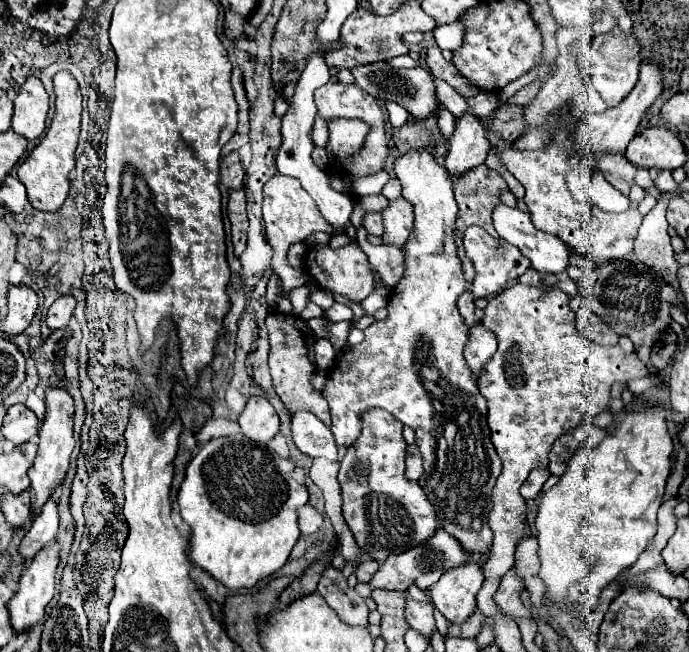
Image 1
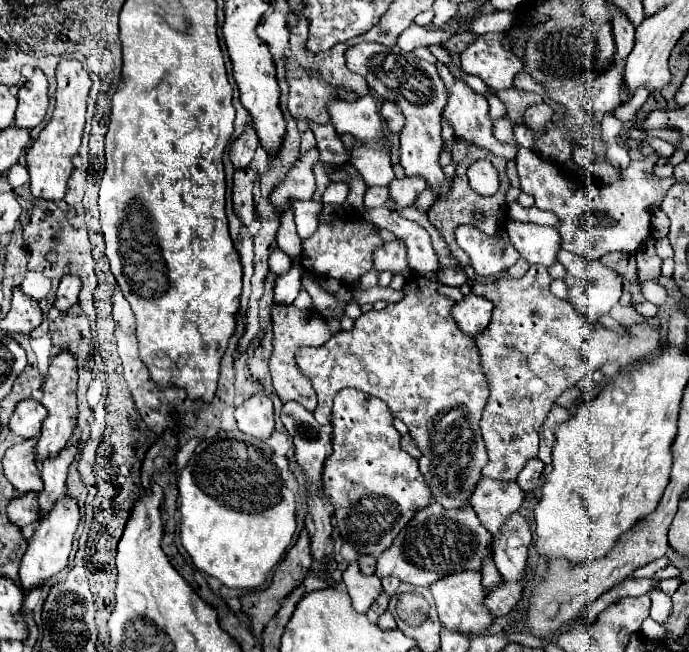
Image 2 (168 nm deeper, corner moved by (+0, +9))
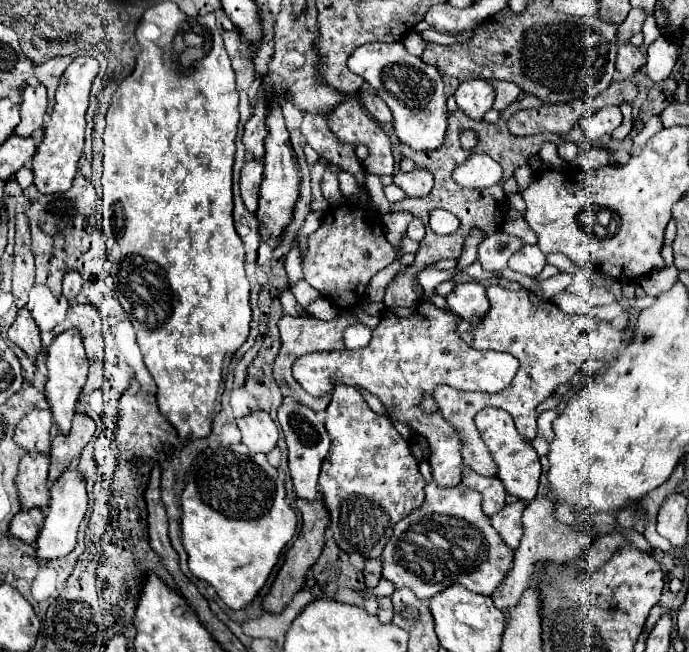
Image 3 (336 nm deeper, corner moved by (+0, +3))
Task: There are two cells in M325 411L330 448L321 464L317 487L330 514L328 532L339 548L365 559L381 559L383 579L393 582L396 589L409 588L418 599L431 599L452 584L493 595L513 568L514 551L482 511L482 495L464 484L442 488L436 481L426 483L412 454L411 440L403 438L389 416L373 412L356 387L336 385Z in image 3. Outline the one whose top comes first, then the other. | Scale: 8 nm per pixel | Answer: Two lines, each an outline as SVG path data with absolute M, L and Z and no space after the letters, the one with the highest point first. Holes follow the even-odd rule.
M336 385L332 393L330 405L326 407L325 411L325 428L330 438L330 448L326 458L324 458L323 464L321 464L317 487L319 495L321 499L323 499L325 506L328 507L328 512L330 514L330 525L328 532L330 532L333 540L336 541L336 544L343 550L343 552L347 552L348 554L360 554L360 556L364 556L365 559L381 559L383 549L392 537L394 527L396 526L397 522L403 518L406 518L406 516L411 514L414 509L421 508L421 504L424 502L424 488L426 486L426 481L420 473L418 460L416 460L416 457L414 457L412 454L411 440L406 440L403 438L403 435L396 430L389 416L381 416L376 412L373 412L370 406L368 406L367 402L365 402L362 394L356 390L356 387Z
M436 481L427 482L424 493L421 508L414 509L397 522L392 537L383 549L383 579L393 582L396 589L409 588L418 599L431 599L452 584L462 584L467 590L484 596L493 595L513 568L514 551L504 543L498 531L492 527L490 517L482 511L482 495L464 484L442 488Z

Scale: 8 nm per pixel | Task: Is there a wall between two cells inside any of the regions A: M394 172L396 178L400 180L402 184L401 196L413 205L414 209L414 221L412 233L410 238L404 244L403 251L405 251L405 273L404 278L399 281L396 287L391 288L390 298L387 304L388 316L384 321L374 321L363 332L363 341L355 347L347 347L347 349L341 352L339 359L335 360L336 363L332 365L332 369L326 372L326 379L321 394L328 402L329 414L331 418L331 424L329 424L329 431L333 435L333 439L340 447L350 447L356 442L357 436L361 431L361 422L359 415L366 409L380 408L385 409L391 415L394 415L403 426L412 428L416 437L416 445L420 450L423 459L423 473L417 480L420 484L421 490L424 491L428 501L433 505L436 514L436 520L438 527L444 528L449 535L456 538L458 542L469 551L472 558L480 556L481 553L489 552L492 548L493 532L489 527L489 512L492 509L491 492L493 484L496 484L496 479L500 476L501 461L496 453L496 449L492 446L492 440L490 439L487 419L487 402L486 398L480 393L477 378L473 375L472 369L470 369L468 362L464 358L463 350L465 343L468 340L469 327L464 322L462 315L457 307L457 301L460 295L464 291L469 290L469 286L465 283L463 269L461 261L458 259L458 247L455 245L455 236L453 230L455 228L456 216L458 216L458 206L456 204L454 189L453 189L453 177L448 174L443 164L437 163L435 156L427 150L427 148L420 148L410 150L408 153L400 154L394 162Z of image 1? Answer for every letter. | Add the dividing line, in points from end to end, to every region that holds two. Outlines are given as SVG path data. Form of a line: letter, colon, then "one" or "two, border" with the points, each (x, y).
A: one

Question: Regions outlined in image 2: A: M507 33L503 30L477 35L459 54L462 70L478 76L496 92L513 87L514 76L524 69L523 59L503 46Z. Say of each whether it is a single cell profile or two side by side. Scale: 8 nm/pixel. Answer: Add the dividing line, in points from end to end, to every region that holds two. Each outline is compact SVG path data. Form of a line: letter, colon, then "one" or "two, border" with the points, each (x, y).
A: one

